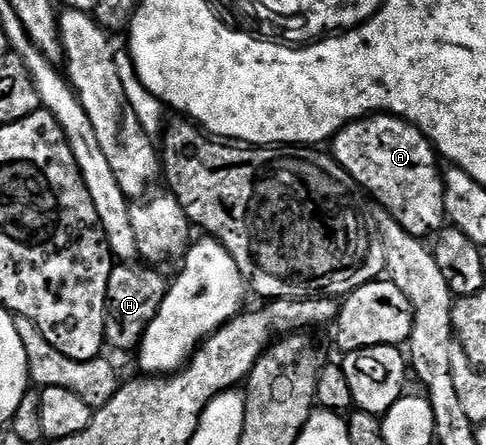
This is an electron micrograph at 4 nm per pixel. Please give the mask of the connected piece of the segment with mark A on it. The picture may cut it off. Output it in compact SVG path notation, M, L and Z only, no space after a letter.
M391 113L362 117L358 121L351 121L332 138L330 153L355 179L361 190L377 206L385 208L410 235L424 239L427 238L427 233L435 234L445 224L442 165L432 142L428 140L428 134L417 125L411 125L409 121L404 121L400 117L393 117Z

